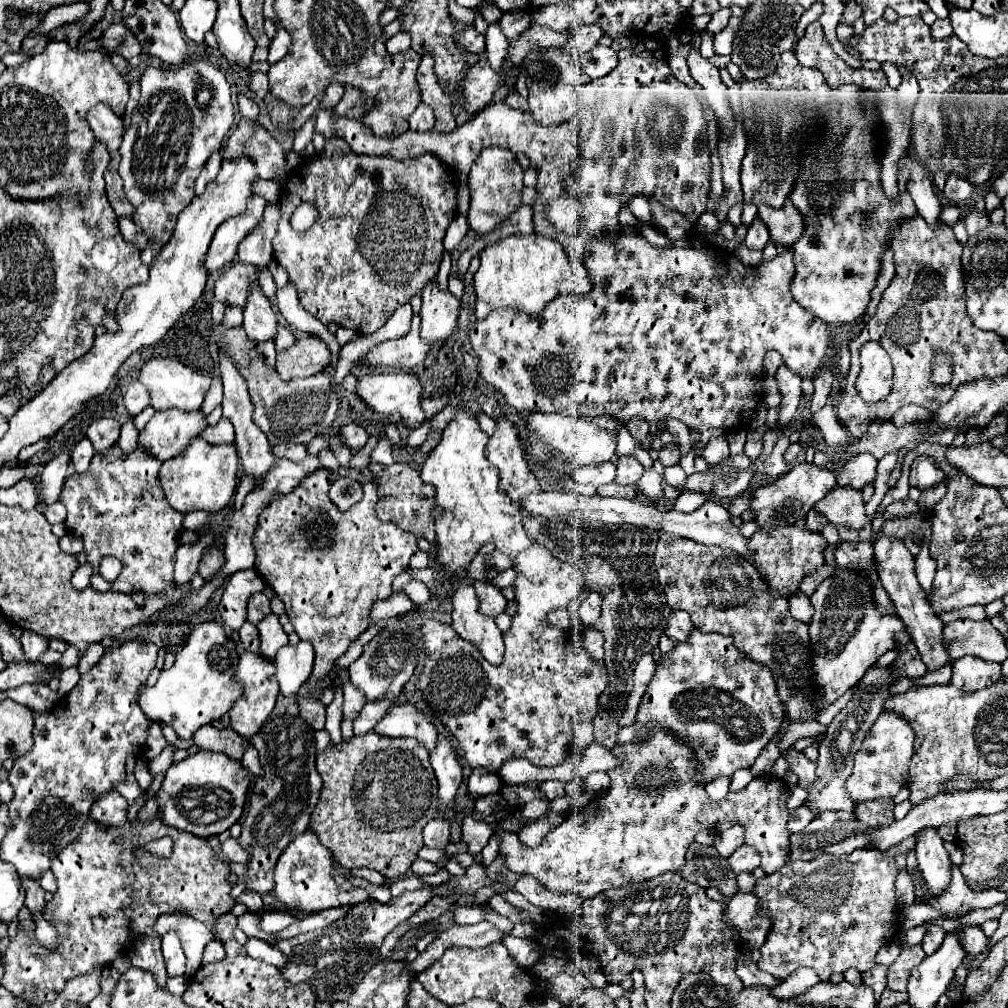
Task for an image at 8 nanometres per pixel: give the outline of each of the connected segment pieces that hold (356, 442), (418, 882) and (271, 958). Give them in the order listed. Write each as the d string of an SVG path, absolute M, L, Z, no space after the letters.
M355 422L351 426L343 426L339 434L345 438L349 448L361 448L361 446L365 446L365 442L369 438L367 428L363 424L355 424Z
M403 876L403 878L395 880L395 882L391 882L391 886L389 886L389 890L391 890L393 896L401 896L407 890L421 890L421 888L429 888L431 892L437 890L437 886L425 884L419 876Z
M249 938L247 944L245 944L245 950L251 958L257 958L257 960L263 960L263 962L269 962L277 968L283 968L285 964L285 956L283 952L277 948L277 946L271 946L259 938Z

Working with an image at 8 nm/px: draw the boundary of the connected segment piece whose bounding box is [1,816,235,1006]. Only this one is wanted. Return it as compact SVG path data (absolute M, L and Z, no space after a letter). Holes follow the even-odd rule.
M155 816L151 824L141 824L139 820L135 820L135 824L127 822L123 828L117 830L107 830L89 820L81 830L81 836L63 852L59 852L59 856L53 860L51 872L57 880L57 892L53 900L45 904L45 918L57 924L59 948L55 952L45 950L43 946L39 946L37 940L29 940L19 932L5 952L5 976L1 980L1 986L5 986L13 996L33 1006L41 1006L43 1002L55 1000L57 994L65 988L67 980L71 980L73 976L89 972L95 966L109 964L117 954L123 954L137 936L155 936L151 924L159 914L181 908L211 926L219 914L229 912L235 904L235 900L229 896L229 864L225 864L213 852L205 838L191 836L189 832L165 826L159 816ZM163 836L169 836L173 840L173 854L169 858L159 858L143 848L143 844L159 840Z

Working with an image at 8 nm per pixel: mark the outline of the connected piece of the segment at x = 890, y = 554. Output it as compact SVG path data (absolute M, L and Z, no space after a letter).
M879 534L877 540L873 542L873 548L875 548L875 560L877 560L881 584L887 590L889 598L893 600L895 612L907 624L909 634L913 636L913 644L917 644L917 650L921 652L921 658L925 660L927 672L933 672L937 668L947 666L951 660L949 660L949 654L945 652L945 646L943 646L943 622L935 616L933 608L929 606L929 600L925 598L927 594L923 592L923 588L917 582L915 558L907 550L905 540L895 538L895 536L887 536L887 534Z

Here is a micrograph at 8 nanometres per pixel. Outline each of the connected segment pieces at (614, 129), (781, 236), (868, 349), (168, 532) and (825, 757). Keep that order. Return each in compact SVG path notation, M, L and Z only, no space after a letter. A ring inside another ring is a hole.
M625 48L619 52L619 58L639 58L639 68L621 60L611 74L585 84L587 76L581 66L579 76L573 76L575 92L576 87L581 87L577 116L555 126L541 126L529 112L513 110L505 102L487 104L481 112L471 116L451 134L407 130L397 138L381 138L373 136L373 132L369 132L363 122L347 118L333 120L325 108L317 110L315 124L325 138L345 138L353 152L365 152L371 156L389 154L395 158L411 158L423 152L431 152L465 176L469 174L483 148L503 146L511 152L523 152L539 170L537 190L541 192L541 198L533 204L533 224L535 232L543 236L557 238L557 228L545 218L545 208L553 198L559 196L559 186L563 194L577 196L585 210L585 228L593 238L609 240L611 236L613 240L617 236L621 230L617 214L633 194L655 196L669 210L677 210L695 222L697 216L705 212L711 168L707 124L703 118L701 102L693 92L689 92L685 84L673 76L673 72L669 72L667 62L655 62L649 50L633 54L631 48ZM655 102L669 104L669 108L677 108L681 116L685 116L685 136L681 136L681 144L677 144L677 148L669 148L669 152L653 148L653 140L649 140L649 108L653 108ZM559 172L563 172L563 176L559 176ZM577 188L581 188L581 192L577 192Z
M785 200L783 208L771 208L769 204L759 204L757 208L759 208L759 218L769 228L771 240L789 248L801 236L803 216L789 200Z
M869 342L861 348L861 372L857 376L857 392L865 402L883 400L891 392L893 368L889 354L877 344Z
M117 444L107 448L105 452L97 452L91 460L91 468L83 474L73 474L71 478L65 480L63 492L61 492L61 502L67 506L67 532L83 540L83 550L87 554L87 562L93 566L93 576L91 576L91 588L99 592L115 590L115 592L143 592L143 594L159 594L167 590L173 584L173 564L175 564L175 550L179 546L177 536L183 532L183 520L185 514L173 510L169 502L165 500L165 494L161 492L159 484L159 468L161 460L145 452L143 444L137 444L137 448L129 454L125 454ZM103 556L117 556L123 564L123 570L119 578L109 584L103 580L97 572L99 560Z
M875 664L865 672L861 682L853 688L853 698L847 702L847 706L833 718L833 722L827 728L825 740L819 744L819 760L817 760L817 784L809 790L809 796L805 800L805 806L809 806L815 814L821 814L825 810L847 810L854 812L855 804L851 802L849 794L843 788L845 778L851 774L853 768L853 756L861 748L861 742L865 740L867 732L871 730L873 722L881 716L885 710L885 700L891 696L893 680L893 666L879 666Z

